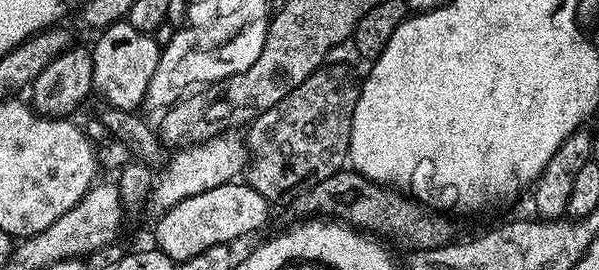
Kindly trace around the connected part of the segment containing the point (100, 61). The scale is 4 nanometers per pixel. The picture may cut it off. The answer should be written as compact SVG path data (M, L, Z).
M126 20L114 22L99 31L96 46L91 47L94 60L94 80L92 89L101 99L123 110L136 110L144 106L146 90L150 80L154 80L154 70L162 49L161 43L150 34L143 34Z

